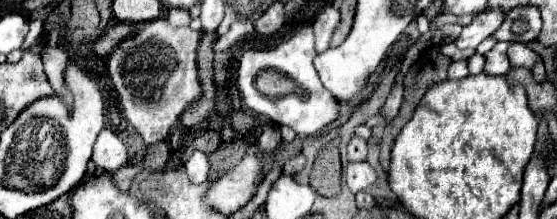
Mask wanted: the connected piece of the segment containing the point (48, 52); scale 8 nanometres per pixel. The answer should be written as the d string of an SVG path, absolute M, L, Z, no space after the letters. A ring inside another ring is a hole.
M46 46L42 50L42 58L44 58L46 76L48 76L50 84L52 84L52 88L56 92L60 92L66 98L66 102L70 102L70 92L64 88L64 82L62 82L62 70L66 68L68 54L62 48L58 48L58 46L54 46L54 48L52 46Z

